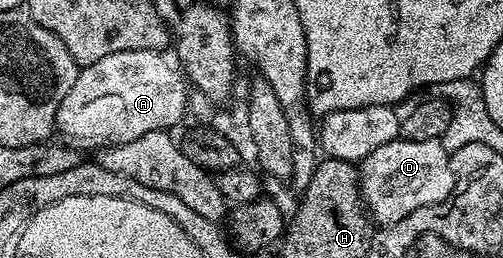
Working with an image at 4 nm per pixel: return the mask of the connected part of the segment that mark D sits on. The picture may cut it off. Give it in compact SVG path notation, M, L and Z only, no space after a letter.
M398 139L376 148L359 162L361 199L368 216L378 226L394 225L411 215L411 211L419 211L419 207L447 199L453 193L453 169L449 166L449 158L440 140Z

